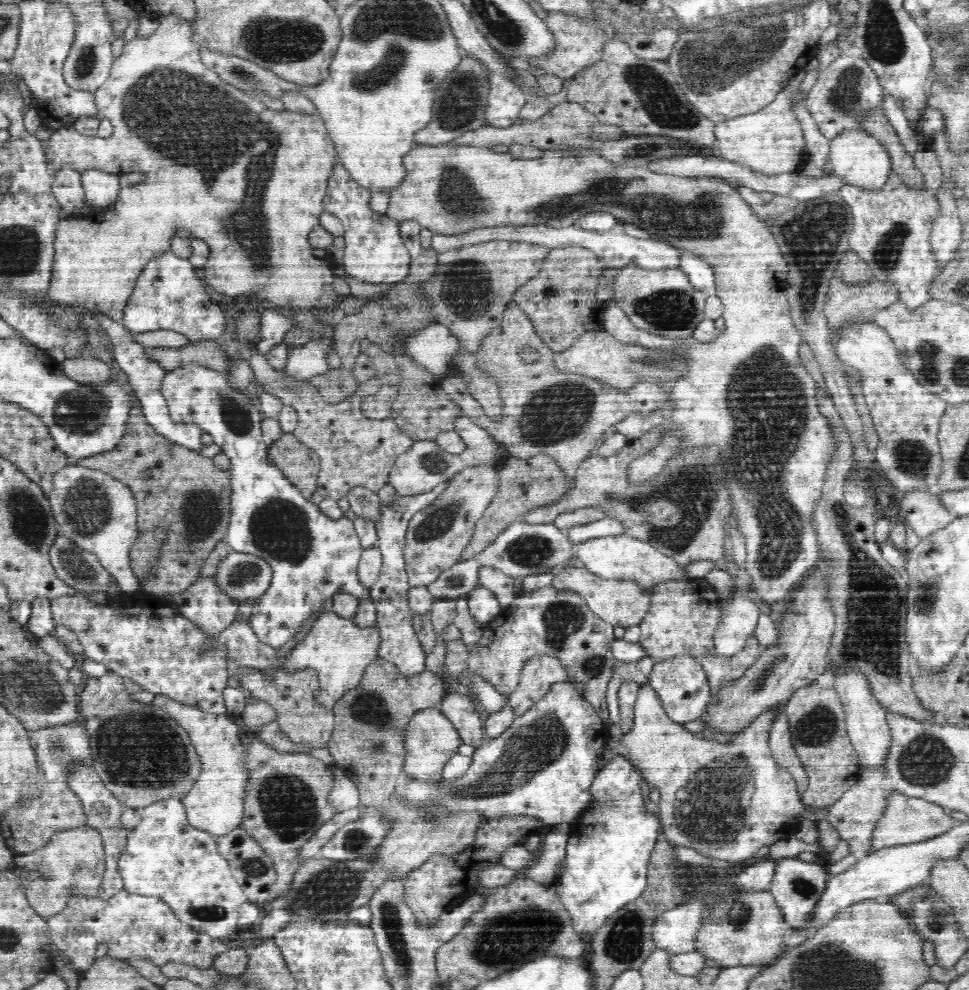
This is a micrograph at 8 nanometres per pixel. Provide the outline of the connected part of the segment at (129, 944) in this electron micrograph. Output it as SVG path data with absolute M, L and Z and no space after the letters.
M125 889L108 900L100 900L97 896L92 898L70 896L64 910L48 917L47 923L51 932L51 942L56 944L62 954L71 959L73 966L79 972L83 972L91 966L101 942L108 944L106 955L126 962L128 957L134 956L152 959L152 962L158 966L167 962L183 962L203 968L212 966L214 958L221 952L232 948L232 946L242 945L242 942L238 942L236 939L231 944L230 940L213 939L206 933L192 930L190 926L178 920L172 909L161 898L132 894Z

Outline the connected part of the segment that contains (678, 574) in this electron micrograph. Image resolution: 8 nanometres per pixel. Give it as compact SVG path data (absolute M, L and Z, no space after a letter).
M614 535L582 542L575 546L576 556L585 567L596 576L608 579L632 580L642 587L652 588L658 583L687 578L681 569L669 556L660 553L649 543L637 540L630 535Z

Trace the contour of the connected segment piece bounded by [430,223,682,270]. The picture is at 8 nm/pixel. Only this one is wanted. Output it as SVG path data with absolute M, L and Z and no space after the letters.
M621 223L614 226L606 232L598 232L580 228L577 224L564 228L552 228L546 225L500 225L495 227L477 228L463 233L456 234L440 234L434 233L430 248L437 252L444 252L452 249L457 249L467 245L475 245L481 242L490 242L490 240L508 240L516 242L529 242L545 246L548 248L576 245L591 250L605 269L620 270L625 267L642 267L647 270L668 270L679 266L682 250L674 248L664 240L642 240L627 235L623 232Z

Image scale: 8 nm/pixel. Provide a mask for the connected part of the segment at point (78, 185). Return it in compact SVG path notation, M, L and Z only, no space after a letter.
M62 165L53 175L51 191L64 211L63 220L83 220L93 214L85 200L81 174L72 170L70 165Z

